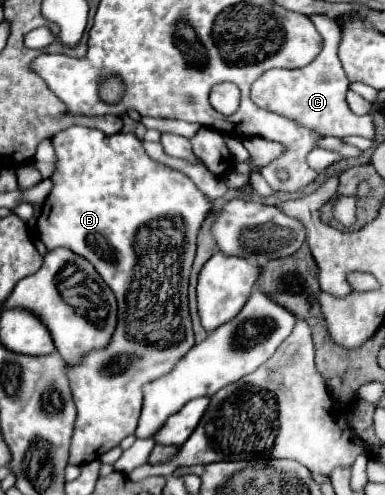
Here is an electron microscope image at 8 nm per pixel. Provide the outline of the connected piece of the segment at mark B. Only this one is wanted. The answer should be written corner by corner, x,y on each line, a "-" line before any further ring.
73,125
59,131
51,143
57,163
51,175
53,189
45,199
37,219
37,235
47,245
47,249
69,247
77,255
89,259
111,291
117,293
119,303
117,329
109,345
91,351
77,365
67,363
67,379
77,407
69,465
81,465
99,459
137,429
143,401
141,387
161,377
163,373
169,373
195,343
187,287
197,249
197,229
209,213
211,201
185,173
153,161
145,153
135,133
115,133
107,137
99,129

